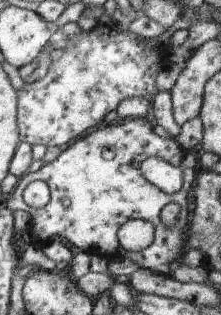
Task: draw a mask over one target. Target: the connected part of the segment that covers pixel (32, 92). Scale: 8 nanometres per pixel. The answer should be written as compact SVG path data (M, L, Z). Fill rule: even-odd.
M109 19L100 21L93 29L89 31L85 31L84 29L80 29L80 32L76 34L76 36L71 36L70 38L66 38L66 36L61 36L66 40L66 48L64 48L64 52L62 52L62 56L58 58L58 60L52 61L48 68L48 74L44 76L44 78L40 78L40 80L36 80L36 82L32 82L32 84L25 84L23 88L17 92L17 126L19 129L19 138L21 143L30 144L32 147L34 145L42 145L45 147L56 146L56 148L64 148L67 146L70 140L76 140L78 136L82 136L84 132L88 132L91 130L90 128L95 128L97 126L103 125L104 116L108 114L108 112L112 112L112 110L116 110L118 105L122 102L122 100L126 100L126 98L132 98L132 96L142 96L142 98L147 98L151 103L154 100L156 94L158 94L159 90L156 88L157 77L161 72L162 63L160 62L160 57L153 50L150 50L150 44L146 44L144 40L140 39L140 37L130 33L128 30L124 31L122 27L117 25L114 22L109 21Z

